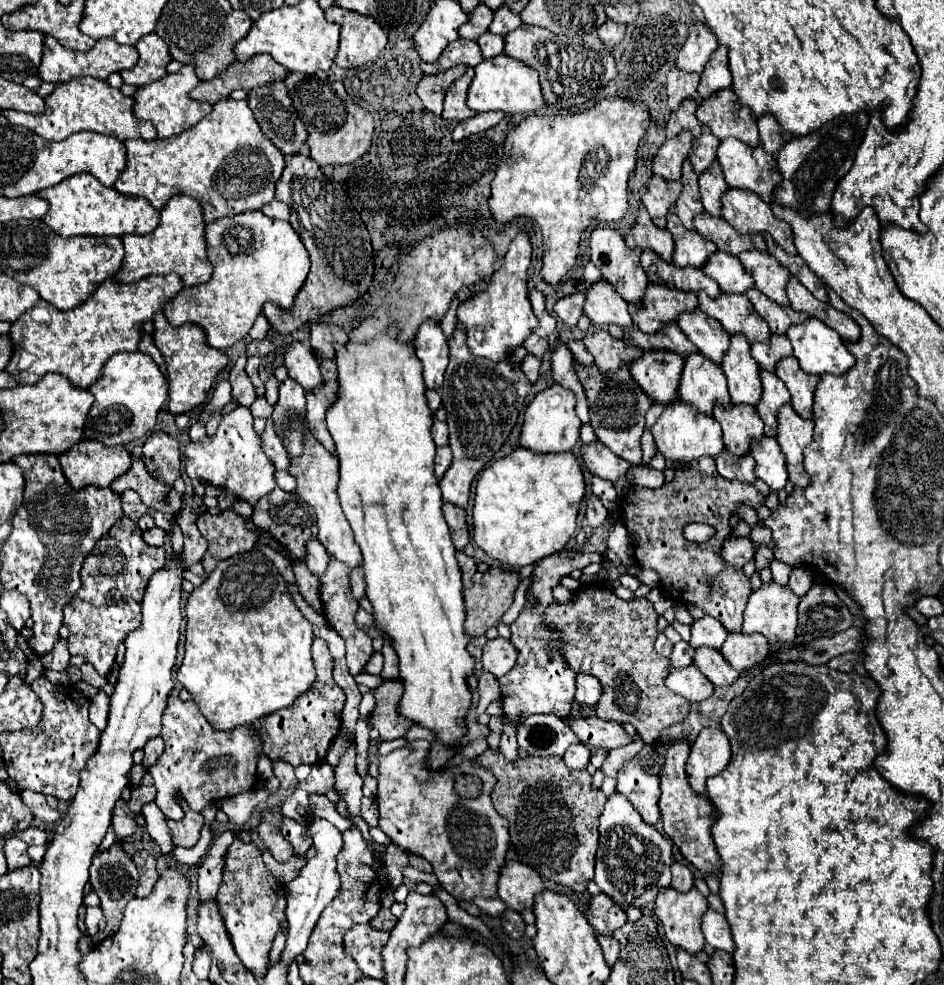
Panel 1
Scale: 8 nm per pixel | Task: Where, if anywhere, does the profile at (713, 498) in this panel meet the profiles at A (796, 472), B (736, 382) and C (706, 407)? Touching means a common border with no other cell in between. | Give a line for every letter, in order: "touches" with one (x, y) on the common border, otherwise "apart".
A: apart
B: apart
C: apart

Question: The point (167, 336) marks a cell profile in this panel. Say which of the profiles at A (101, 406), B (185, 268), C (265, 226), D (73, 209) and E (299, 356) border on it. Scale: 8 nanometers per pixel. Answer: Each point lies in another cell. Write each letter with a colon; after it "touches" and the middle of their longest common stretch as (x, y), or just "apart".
A: touches (168, 392)
B: apart
C: touches (197, 325)
D: apart
E: apart

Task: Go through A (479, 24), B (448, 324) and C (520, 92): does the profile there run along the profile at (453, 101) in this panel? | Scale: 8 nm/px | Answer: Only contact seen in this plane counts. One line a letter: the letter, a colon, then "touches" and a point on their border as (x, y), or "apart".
A: apart
B: apart
C: touches (467, 92)

